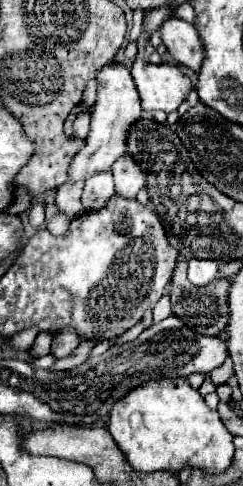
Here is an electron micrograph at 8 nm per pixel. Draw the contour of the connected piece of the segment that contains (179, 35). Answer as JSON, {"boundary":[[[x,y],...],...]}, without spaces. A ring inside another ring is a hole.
{"boundary":[[[166,18],[160,26],[160,32],[170,56],[178,64],[192,68],[198,74],[204,62],[204,44],[198,36],[198,30],[180,18]]]}

